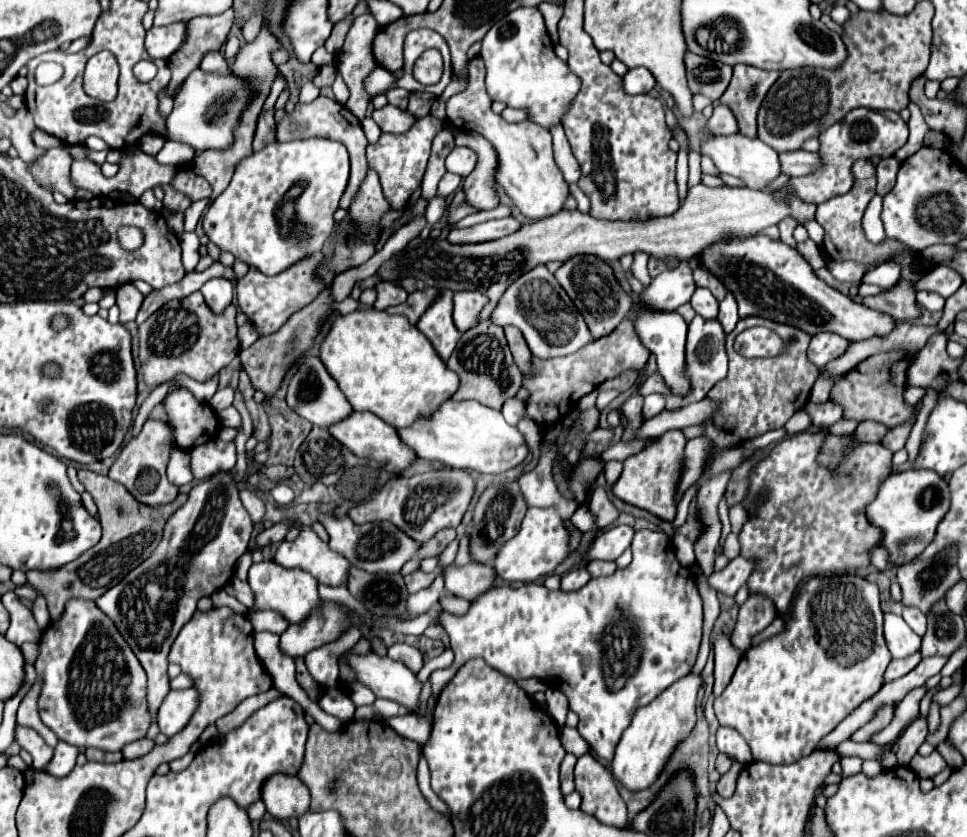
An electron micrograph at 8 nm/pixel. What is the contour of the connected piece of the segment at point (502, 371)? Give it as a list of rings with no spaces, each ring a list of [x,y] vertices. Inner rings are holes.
[[[490,319],[480,321],[476,327],[468,329],[460,337],[454,353],[448,359],[448,367],[460,377],[460,389],[454,393],[452,399],[474,399],[492,409],[500,409],[506,399],[514,397],[522,381],[522,373],[512,361],[504,329],[498,329],[498,325],[494,325]]]

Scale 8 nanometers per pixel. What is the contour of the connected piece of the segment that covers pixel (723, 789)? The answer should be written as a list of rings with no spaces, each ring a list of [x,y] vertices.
[[[734,761],[732,769],[730,769],[726,775],[720,777],[720,781],[718,781],[718,785],[716,785],[716,793],[718,793],[720,797],[732,797],[732,793],[734,793],[734,789],[736,789],[736,779],[738,779],[740,769],[742,769],[742,765]]]

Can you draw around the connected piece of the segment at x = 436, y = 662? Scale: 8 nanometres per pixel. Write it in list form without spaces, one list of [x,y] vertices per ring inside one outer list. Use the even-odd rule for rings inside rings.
[[[444,649],[444,653],[442,653],[440,657],[430,659],[430,661],[422,667],[422,671],[418,673],[418,679],[420,679],[420,681],[426,681],[426,679],[428,679],[428,675],[430,675],[434,669],[450,667],[452,663],[454,663],[454,653],[452,653],[452,649]]]

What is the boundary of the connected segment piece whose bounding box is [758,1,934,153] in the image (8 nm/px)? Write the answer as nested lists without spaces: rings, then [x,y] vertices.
[[[920,1],[916,9],[910,15],[898,17],[892,13],[868,13],[860,11],[858,15],[852,15],[852,19],[844,25],[844,43],[848,49],[848,59],[842,67],[834,71],[814,69],[814,67],[802,67],[802,69],[788,69],[780,73],[780,79],[772,85],[768,91],[760,111],[758,111],[758,137],[770,145],[778,153],[798,151],[802,149],[802,143],[810,137],[818,137],[822,129],[828,129],[830,125],[838,123],[848,111],[856,107],[870,107],[870,109],[890,109],[890,111],[902,111],[908,101],[908,87],[922,71],[926,71],[926,65],[930,61],[930,41],[932,41],[932,29],[930,21],[934,15],[934,5],[930,1]]]

